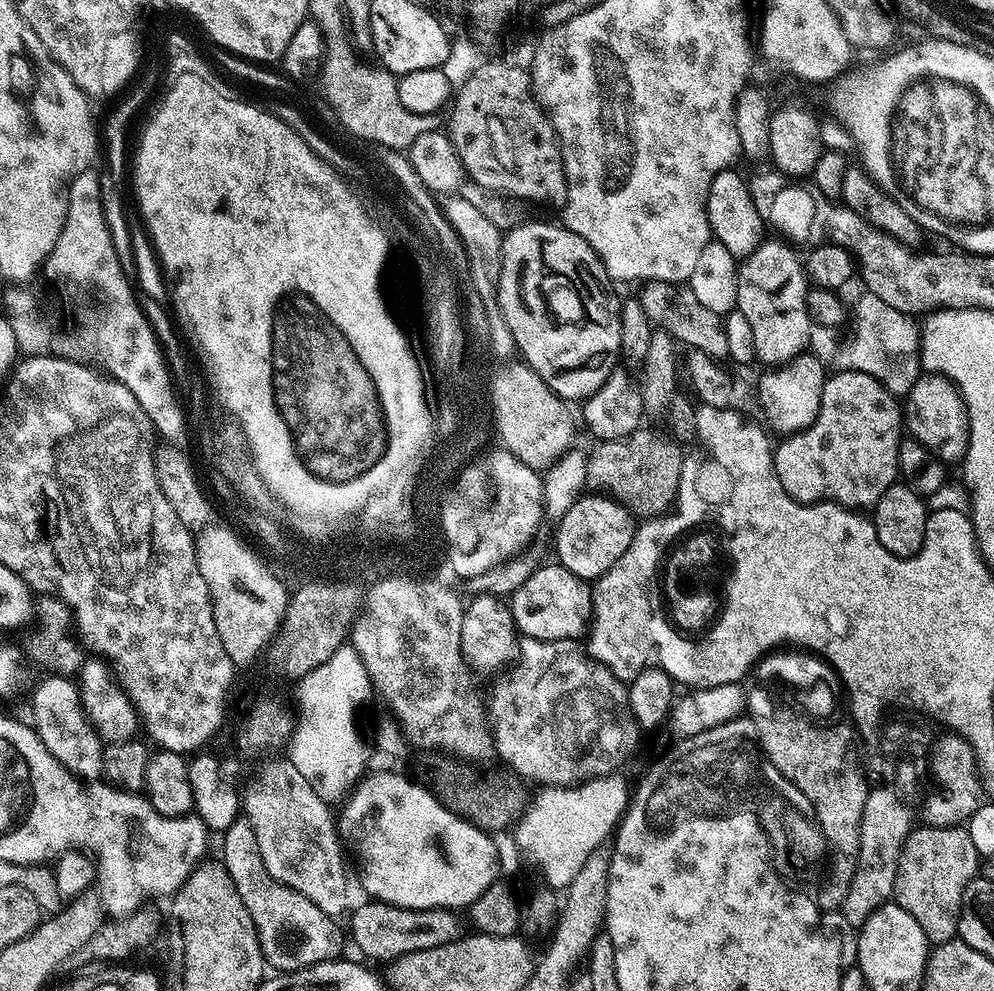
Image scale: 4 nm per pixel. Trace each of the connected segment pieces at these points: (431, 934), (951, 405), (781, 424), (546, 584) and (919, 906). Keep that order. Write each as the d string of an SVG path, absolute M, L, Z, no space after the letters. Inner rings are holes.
M369 899L368 904L360 904L351 913L352 916L352 940L360 947L360 952L364 956L369 956L372 960L384 960L391 962L400 956L405 956L407 952L417 952L418 950L430 950L438 946L446 946L450 942L461 939L460 920L455 911L451 908L399 908L393 904L384 904L381 900Z
M921 375L906 396L906 428L911 439L924 444L945 465L963 461L968 453L968 410L947 376ZM908 401L908 404L907 404Z
M808 355L795 356L788 363L765 371L768 373L760 380L760 408L764 411L765 420L763 423L773 433L803 432L818 418L826 371L824 372L824 364L818 357Z
M558 562L544 564L533 567L533 570L526 582L518 586L516 592L510 596L510 607L512 610L512 620L516 623L516 631L521 637L529 640L575 640L579 641L581 637L589 631L592 618L592 588L589 581L578 578L570 574Z
M913 827L900 846L900 857L895 872L891 873L891 899L926 934L929 945L944 944L958 936L958 918L962 910L962 894L977 875L978 857L974 842L970 842L967 827Z

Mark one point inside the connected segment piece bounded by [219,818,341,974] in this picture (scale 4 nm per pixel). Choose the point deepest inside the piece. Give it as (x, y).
(294, 934)

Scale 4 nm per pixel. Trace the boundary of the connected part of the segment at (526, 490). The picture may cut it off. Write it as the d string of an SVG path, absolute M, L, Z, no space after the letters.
M503 450L477 455L471 462L459 469L460 477L447 489L452 500L448 508L438 515L438 528L448 532L442 536L448 544L448 564L460 578L485 574L486 571L508 560L519 557L520 552L536 536L540 523L546 517L544 503L544 482L541 473L535 472L526 462L514 458L514 454Z

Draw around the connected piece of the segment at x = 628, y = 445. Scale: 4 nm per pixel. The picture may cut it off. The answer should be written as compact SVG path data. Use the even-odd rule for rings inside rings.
M641 426L637 432L621 440L599 441L595 445L597 448L592 453L589 451L586 456L585 485L593 493L611 496L613 500L617 500L623 508L627 508L637 518L663 516L675 505L676 491L681 484L680 475L686 463L686 456L680 453L683 452L681 445L667 435L664 436L651 432L648 426Z

